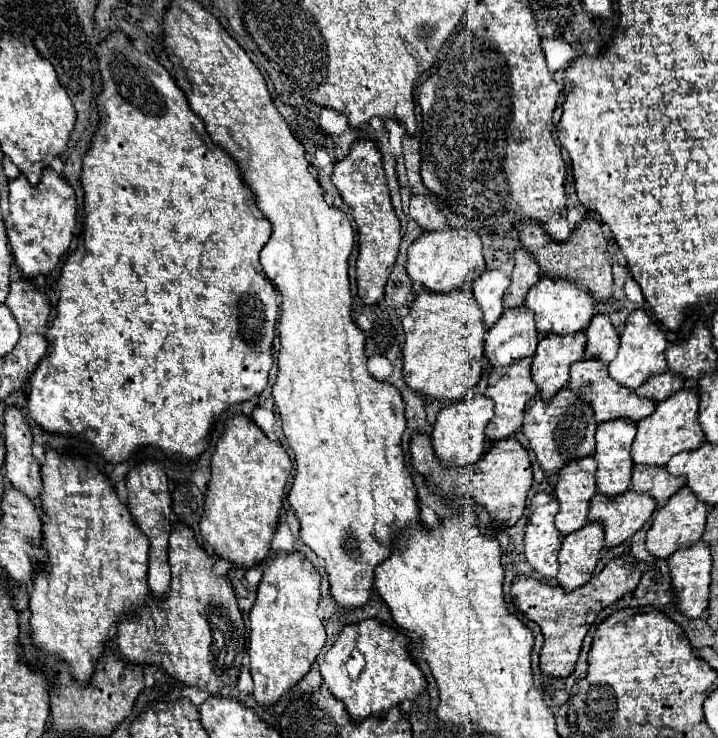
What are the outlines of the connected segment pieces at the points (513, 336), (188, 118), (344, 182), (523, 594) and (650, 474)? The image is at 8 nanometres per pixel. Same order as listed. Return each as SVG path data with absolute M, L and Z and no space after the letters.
M525 306L507 308L485 334L485 358L491 366L509 366L533 356L539 344L535 320Z
M115 30L99 42L95 58L103 90L97 96L99 128L91 140L89 150L83 156L83 246L75 248L69 254L57 280L57 318L45 334L49 344L47 356L37 364L29 380L29 412L33 420L48 433L85 436L95 446L95 450L107 462L113 464L127 460L141 446L157 446L161 450L175 452L183 458L197 458L209 448L207 434L211 430L211 424L219 418L219 414L231 404L261 394L261 390L265 390L267 386L269 370L273 366L273 332L279 308L275 302L275 286L261 270L259 252L271 236L271 222L257 208L255 194L245 184L237 162L229 156L229 152L211 142L203 120L193 114L181 88L155 58L147 56L145 52L139 52L119 30Z
M355 140L349 154L335 164L333 184L339 190L345 204L351 208L357 232L359 232L359 256L357 256L357 288L359 298L365 304L375 304L385 294L385 284L393 270L399 244L401 244L401 224L391 206L389 188L385 182L385 172L381 164L381 152L375 140Z
M619 556L619 558L609 560L605 564L605 568L599 574L595 574L585 586L575 588L571 592L565 592L559 584L555 584L555 586L543 584L533 576L517 576L513 580L511 598L513 598L515 606L529 620L537 622L543 636L545 636L545 644L543 644L543 650L541 650L541 670L543 670L543 674L553 676L553 678L569 676L575 670L575 662L579 658L583 638L589 630L589 624L593 624L595 616L603 608L615 604L623 594L633 592L637 588L643 572L647 572L649 566L645 562L633 564L627 558L633 558L633 556Z
M633 468L631 484L635 492L649 492L657 502L665 502L685 486L683 476L671 476L667 468Z

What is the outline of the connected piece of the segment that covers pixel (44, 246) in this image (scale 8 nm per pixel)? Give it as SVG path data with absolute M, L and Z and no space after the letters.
M51 166L43 170L43 176L35 186L31 186L23 174L9 182L9 216L5 218L5 226L11 254L17 260L23 278L51 274L51 270L57 266L57 262L61 260L61 256L73 240L75 214L75 190Z

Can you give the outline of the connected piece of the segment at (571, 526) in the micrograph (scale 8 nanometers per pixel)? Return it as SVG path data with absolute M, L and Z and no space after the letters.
M583 456L559 470L555 498L561 508L555 526L561 534L571 534L587 524L589 500L595 496L595 458Z

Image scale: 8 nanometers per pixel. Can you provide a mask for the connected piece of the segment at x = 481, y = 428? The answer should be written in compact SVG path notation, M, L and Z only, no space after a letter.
M479 394L479 396L471 396L459 402L453 402L445 408L441 408L441 412L437 414L437 420L433 424L433 432L431 432L431 440L433 440L433 448L435 454L439 456L439 460L443 464L459 464L459 466L467 466L467 464L475 464L481 454L485 452L485 426L487 422L493 418L493 402L491 398Z

